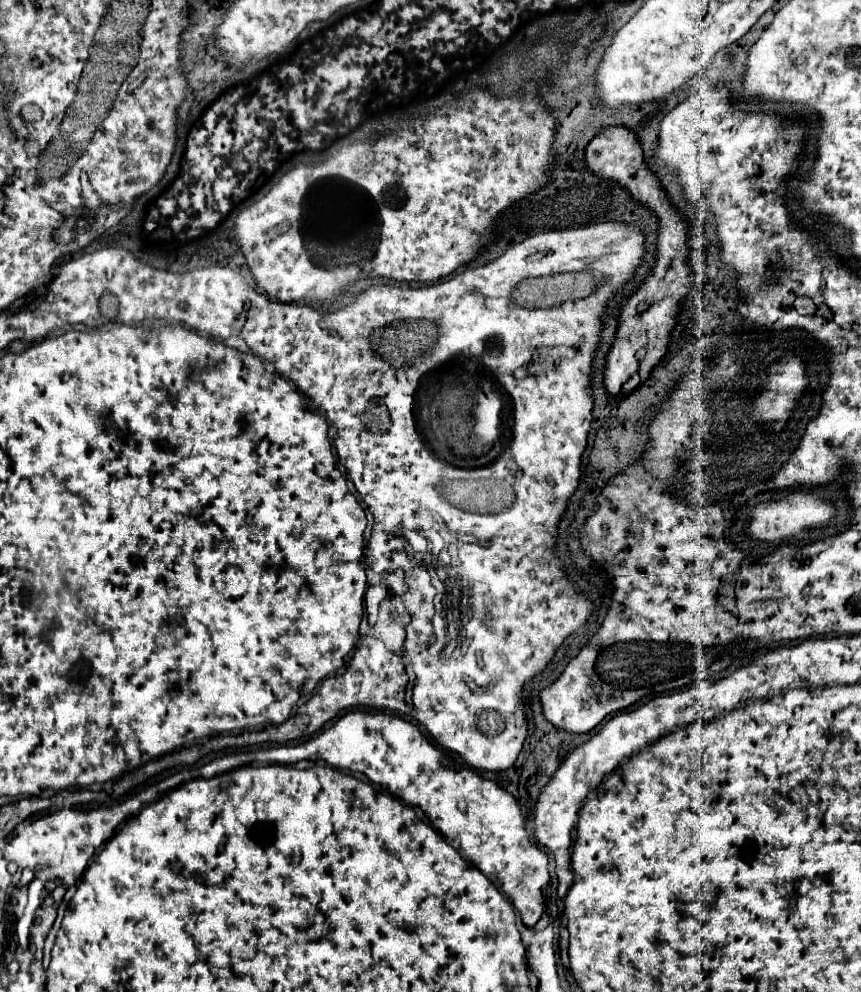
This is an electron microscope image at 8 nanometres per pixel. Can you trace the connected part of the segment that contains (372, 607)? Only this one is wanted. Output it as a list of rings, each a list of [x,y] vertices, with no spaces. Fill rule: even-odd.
[[[381,585],[371,587],[371,589],[373,589],[373,593],[369,593],[369,597],[367,597],[367,615],[369,615],[369,625],[375,623],[375,617],[377,617],[379,605],[381,605],[381,601],[387,597],[387,595],[377,595],[377,589],[381,591]]]

